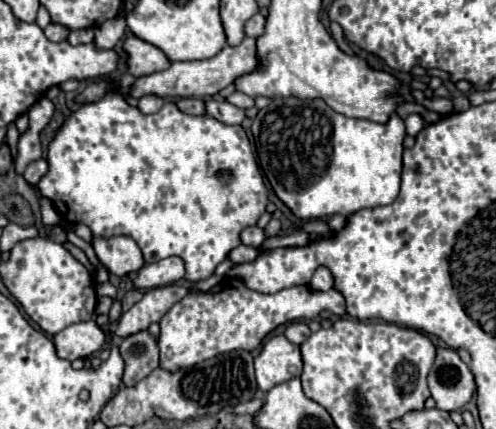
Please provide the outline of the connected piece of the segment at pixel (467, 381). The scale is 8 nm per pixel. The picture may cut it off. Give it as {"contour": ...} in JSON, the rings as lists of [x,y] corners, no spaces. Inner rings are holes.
{"contour":[[[437,349],[437,357],[429,373],[429,389],[437,409],[441,411],[459,411],[471,401],[475,393],[473,373],[459,359],[457,351]]]}

